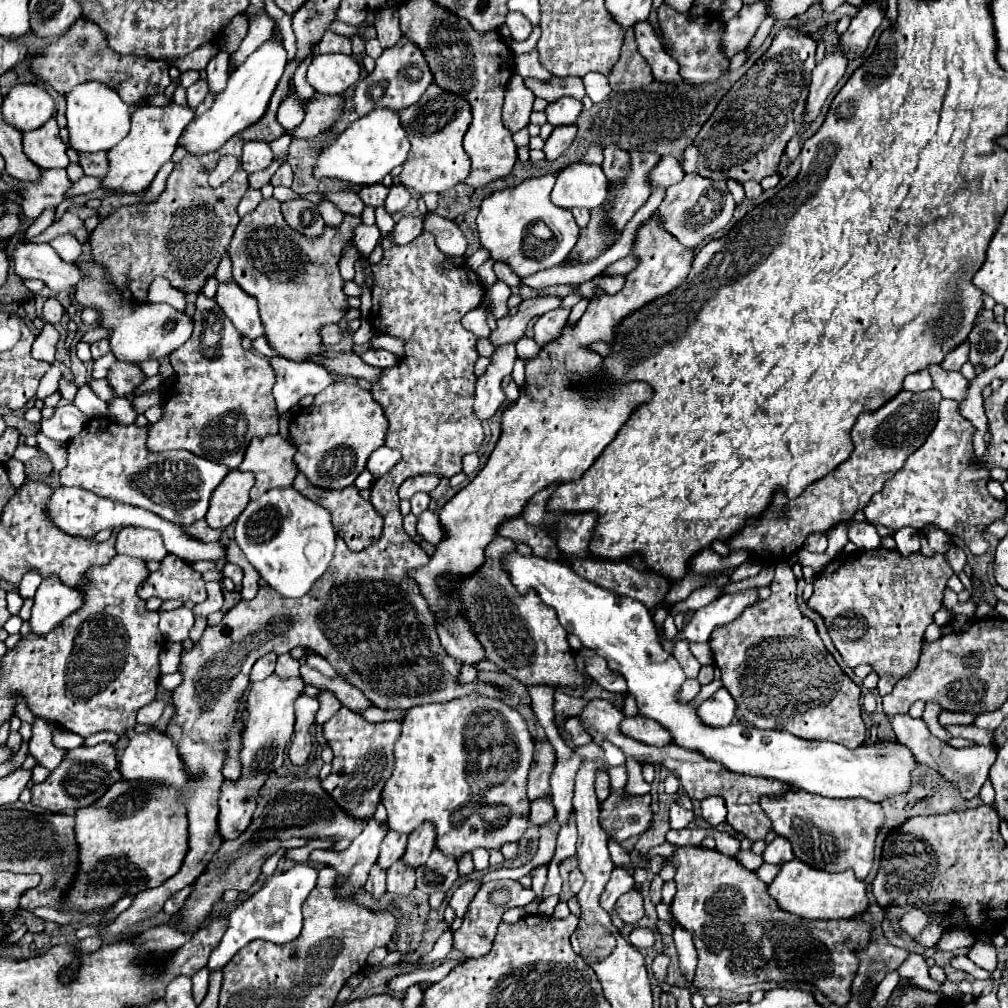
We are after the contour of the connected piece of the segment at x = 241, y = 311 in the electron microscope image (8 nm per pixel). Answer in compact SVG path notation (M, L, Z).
M235 282L219 284L215 302L221 306L221 310L233 322L241 336L255 340L265 334L265 328L257 312L257 300L253 296L247 296L241 288L237 288Z

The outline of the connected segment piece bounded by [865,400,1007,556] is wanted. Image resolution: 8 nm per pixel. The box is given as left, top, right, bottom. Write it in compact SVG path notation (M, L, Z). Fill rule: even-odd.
M943 400L935 430L925 444L907 458L903 468L885 482L883 490L873 494L871 502L865 506L867 520L893 530L903 526L915 530L935 526L951 536L959 536L973 556L985 554L989 550L985 528L1007 514L1007 504L987 492L989 471L979 468L975 462L973 434L975 428L961 416L959 404Z

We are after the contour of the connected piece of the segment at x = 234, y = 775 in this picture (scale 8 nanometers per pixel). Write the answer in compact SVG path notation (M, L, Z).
M227 758L223 774L227 776L227 780L231 778L231 782L237 782L237 778L241 776L241 764L239 764L235 758Z

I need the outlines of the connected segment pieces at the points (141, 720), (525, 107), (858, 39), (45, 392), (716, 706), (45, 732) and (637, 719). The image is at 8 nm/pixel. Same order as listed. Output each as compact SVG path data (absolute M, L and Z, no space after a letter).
M155 698L149 706L143 706L137 714L137 724L155 724L159 720L159 716L163 714L163 708L165 708L167 700L165 698Z
M513 74L505 86L505 104L503 104L503 126L511 134L529 126L533 100L535 94L523 84L523 78L519 74Z
M873 2L861 6L857 16L851 20L851 26L847 28L847 32L839 38L843 56L847 60L855 60L867 50L869 40L873 38L875 30L883 22L883 16L885 16L885 12L877 10L877 6L873 6Z
M55 362L55 364L51 364L51 370L45 374L45 378L41 380L37 396L43 400L43 398L51 396L53 392L57 392L57 388L59 388L59 378L61 378L61 370L59 370L59 366L57 366L57 362Z
M721 688L713 698L709 698L697 708L697 716L701 718L701 722L713 728L729 726L733 714L735 714L735 702L725 688Z
M37 717L32 724L31 744L29 744L29 754L37 760L37 764L41 764L47 770L55 770L59 766L59 762L65 756L65 750L59 750L53 746L51 736L53 736L53 728L47 724L47 720Z
M641 714L637 716L625 716L619 724L621 732L637 742L651 744L651 746L665 746L669 742L669 732L655 720L645 718Z

